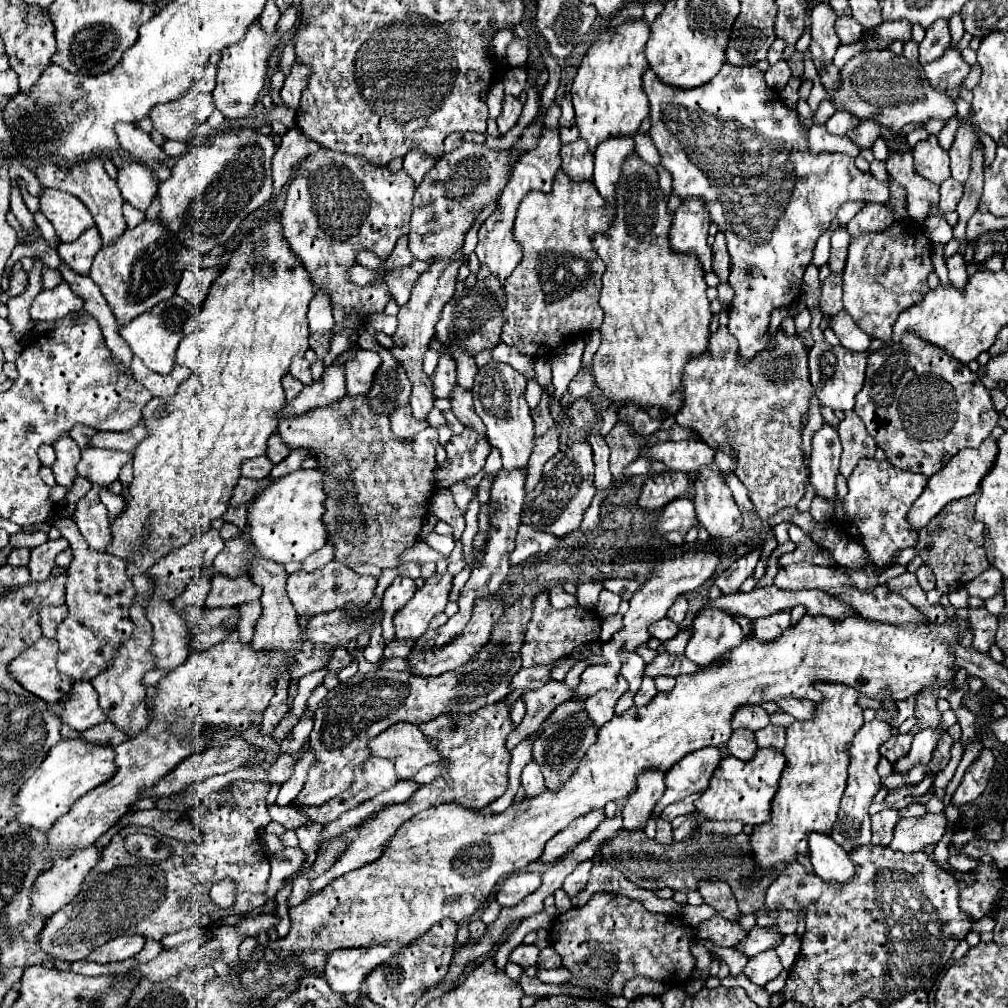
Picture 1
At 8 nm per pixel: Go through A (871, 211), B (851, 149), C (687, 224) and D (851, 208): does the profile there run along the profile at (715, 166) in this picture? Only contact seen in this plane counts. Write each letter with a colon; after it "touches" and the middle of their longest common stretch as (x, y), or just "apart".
A: touches (875, 202)
B: touches (825, 151)
C: touches (704, 204)
D: touches (845, 202)

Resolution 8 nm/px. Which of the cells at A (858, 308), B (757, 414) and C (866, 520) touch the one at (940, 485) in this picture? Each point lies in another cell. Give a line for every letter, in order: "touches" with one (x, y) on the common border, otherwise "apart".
A: apart
B: apart
C: touches (913, 504)

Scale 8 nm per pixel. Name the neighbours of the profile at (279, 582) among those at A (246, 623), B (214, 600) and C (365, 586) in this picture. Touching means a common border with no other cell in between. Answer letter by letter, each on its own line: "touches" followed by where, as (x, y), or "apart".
A: touches (258, 619)
B: touches (256, 584)
C: touches (289, 598)

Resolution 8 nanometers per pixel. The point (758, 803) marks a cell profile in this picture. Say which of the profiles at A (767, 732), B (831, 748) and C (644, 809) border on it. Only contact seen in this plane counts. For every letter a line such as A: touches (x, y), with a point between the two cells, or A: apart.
A: touches (770, 747)
B: touches (776, 790)
C: apart

